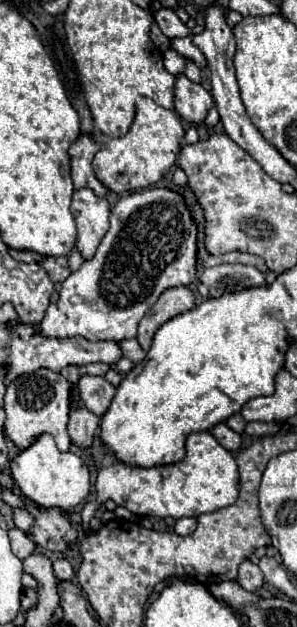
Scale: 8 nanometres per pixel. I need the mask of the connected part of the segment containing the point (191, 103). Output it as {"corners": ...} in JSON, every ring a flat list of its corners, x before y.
{"corners":[[177,87,175,93,175,111,189,123,203,123,207,111,213,107,211,95,205,89,201,89,199,95,189,95,189,91,185,91,187,99,183,99,183,93,177,91]]}

